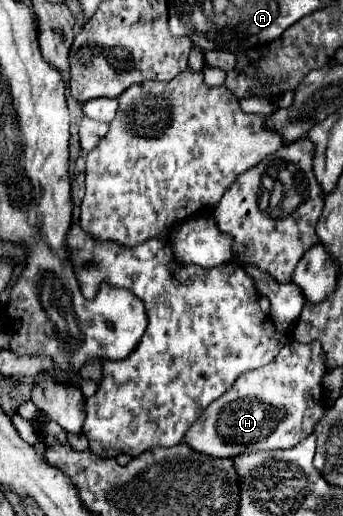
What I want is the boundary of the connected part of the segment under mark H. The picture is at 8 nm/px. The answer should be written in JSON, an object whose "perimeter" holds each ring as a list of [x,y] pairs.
{"perimeter":[[[317,340],[313,344],[291,342],[281,348],[279,356],[271,360],[271,364],[245,372],[243,376],[239,376],[239,380],[235,380],[229,392],[225,392],[219,400],[211,402],[207,410],[203,410],[203,416],[199,416],[199,420],[195,420],[195,424],[187,430],[185,442],[191,444],[191,448],[215,458],[229,458],[229,456],[235,458],[239,454],[249,454],[249,452],[293,448],[311,434],[313,424],[323,416],[327,408],[327,402],[323,400],[325,374],[327,374],[327,364],[321,342]]]}

